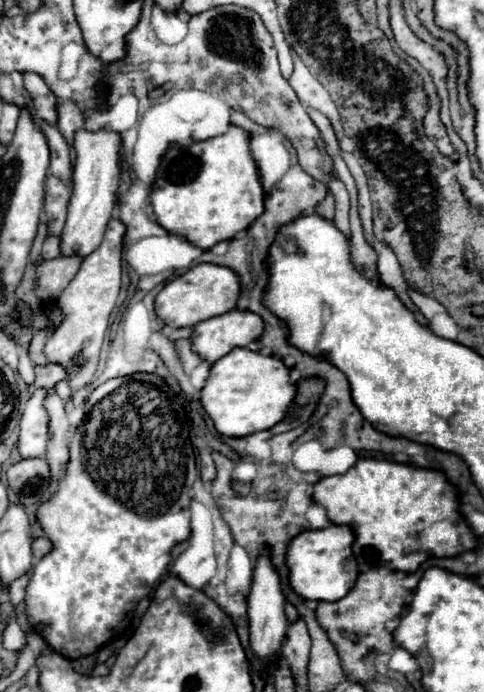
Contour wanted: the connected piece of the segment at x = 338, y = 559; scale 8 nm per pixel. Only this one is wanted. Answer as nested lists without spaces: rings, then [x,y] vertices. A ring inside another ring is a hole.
[[[330,525],[326,529],[304,531],[296,539],[292,539],[292,547],[288,547],[292,589],[300,597],[316,601],[338,601],[348,595],[358,579],[358,563],[352,553],[354,541],[354,531],[348,525]]]

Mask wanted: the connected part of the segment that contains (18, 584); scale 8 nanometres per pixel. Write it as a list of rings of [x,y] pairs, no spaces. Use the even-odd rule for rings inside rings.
[[[24,575],[20,579],[16,579],[9,589],[10,599],[16,608],[25,599],[26,588],[29,583],[30,575]]]

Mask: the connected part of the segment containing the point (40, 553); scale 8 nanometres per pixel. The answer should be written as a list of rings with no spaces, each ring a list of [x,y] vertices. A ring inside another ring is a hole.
[[[40,537],[34,541],[32,545],[32,551],[34,551],[34,561],[40,561],[44,555],[48,555],[52,551],[52,543],[48,537]]]

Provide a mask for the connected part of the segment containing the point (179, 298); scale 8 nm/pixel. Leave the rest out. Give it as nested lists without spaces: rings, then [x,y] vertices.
[[[200,263],[184,275],[166,283],[156,297],[156,313],[168,327],[194,327],[210,317],[224,315],[236,307],[240,299],[240,275],[230,267]]]

